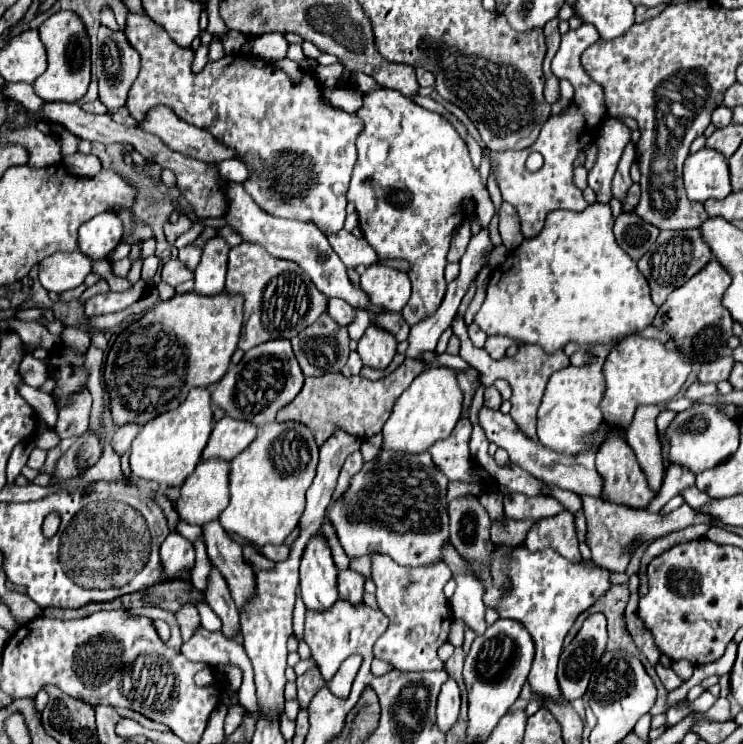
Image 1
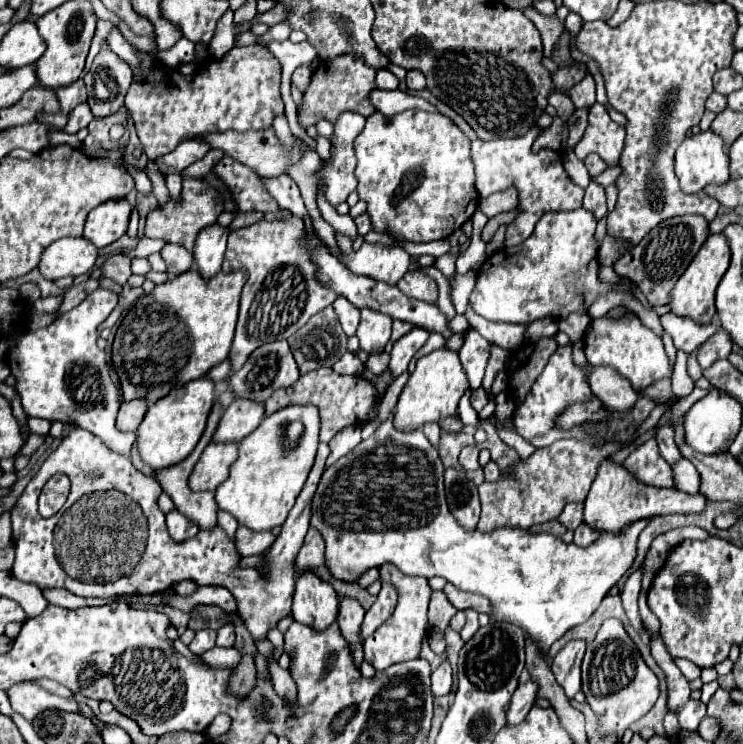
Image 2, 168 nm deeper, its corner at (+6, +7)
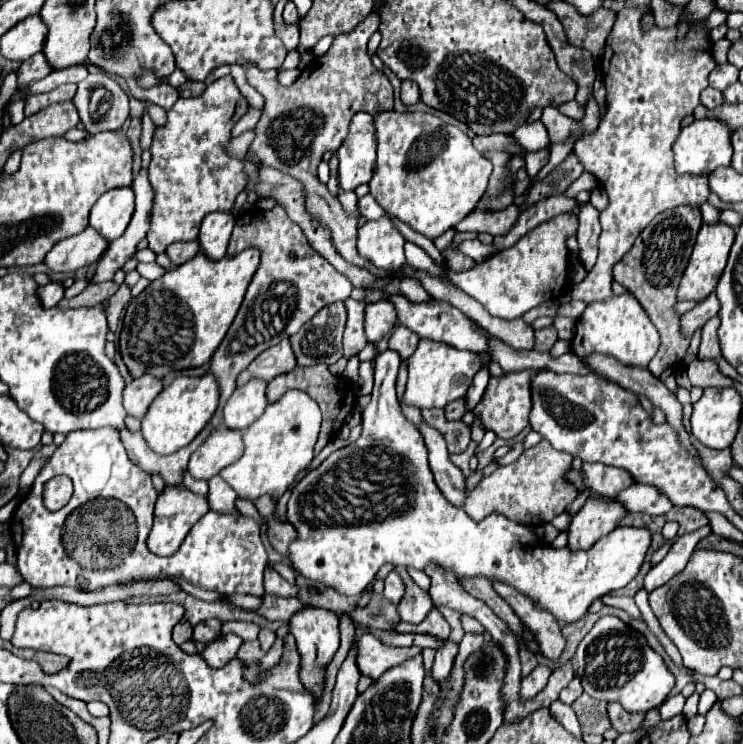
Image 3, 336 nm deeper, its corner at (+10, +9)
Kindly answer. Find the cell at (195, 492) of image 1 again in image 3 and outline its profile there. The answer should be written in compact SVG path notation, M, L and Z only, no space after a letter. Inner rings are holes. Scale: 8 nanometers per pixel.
M218 425L216 429L212 429L208 439L192 453L188 461L188 473L194 479L208 481L212 475L218 475L224 467L238 461L242 453L244 453L242 431Z

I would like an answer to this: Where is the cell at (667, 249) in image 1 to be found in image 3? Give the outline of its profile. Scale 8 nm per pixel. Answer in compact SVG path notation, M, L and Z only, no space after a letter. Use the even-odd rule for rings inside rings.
M682 205L682 207L668 209L660 215L656 215L648 223L648 227L634 241L632 249L614 265L614 281L624 285L640 301L640 305L648 313L650 321L660 331L660 337L662 337L660 349L646 367L658 379L666 369L674 369L674 371L684 369L684 355L688 351L690 337L686 337L680 331L680 325L678 325L680 317L674 311L674 305L678 301L676 289L680 285L680 279L682 279L688 259L692 255L692 247L694 247L698 231L700 231L700 225L702 225L700 207Z

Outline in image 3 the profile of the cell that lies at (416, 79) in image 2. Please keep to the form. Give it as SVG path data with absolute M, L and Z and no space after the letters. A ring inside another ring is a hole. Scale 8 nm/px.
M404 81L402 83L402 91L400 91L400 99L402 99L402 103L406 107L418 103L420 101L420 89L418 89L418 85L414 85L412 81Z

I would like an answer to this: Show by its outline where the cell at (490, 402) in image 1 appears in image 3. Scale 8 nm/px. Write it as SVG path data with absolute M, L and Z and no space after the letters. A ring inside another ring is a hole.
M458 399L458 401L450 403L450 405L446 405L444 407L444 413L446 413L446 419L448 421L458 421L466 413L464 411L464 399Z

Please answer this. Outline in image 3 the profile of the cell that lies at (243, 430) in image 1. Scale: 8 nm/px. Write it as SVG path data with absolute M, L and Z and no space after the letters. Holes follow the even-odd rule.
M250 379L246 385L234 389L232 397L224 405L224 425L230 429L248 429L266 409L268 381Z

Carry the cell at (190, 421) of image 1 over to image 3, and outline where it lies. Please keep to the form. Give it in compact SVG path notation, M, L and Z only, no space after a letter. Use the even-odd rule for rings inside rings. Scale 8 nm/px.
M206 373L202 377L176 377L168 387L162 389L162 393L152 401L146 415L142 417L142 435L146 443L158 455L176 453L178 449L186 447L208 425L214 411L218 409L218 401L220 389L212 373Z

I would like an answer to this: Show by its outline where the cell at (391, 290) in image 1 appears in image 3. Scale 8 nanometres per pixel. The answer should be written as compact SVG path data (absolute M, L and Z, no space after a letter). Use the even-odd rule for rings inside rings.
M388 217L366 221L358 229L358 251L380 269L400 269L404 259L404 237Z

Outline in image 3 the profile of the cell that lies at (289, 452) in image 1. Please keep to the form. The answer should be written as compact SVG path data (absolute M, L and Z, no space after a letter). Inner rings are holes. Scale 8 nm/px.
M292 389L276 403L270 403L264 415L246 429L244 433L244 455L222 469L222 479L244 499L258 499L264 493L280 497L286 487L294 481L296 473L310 465L314 457L314 445L320 433L320 407L304 391Z

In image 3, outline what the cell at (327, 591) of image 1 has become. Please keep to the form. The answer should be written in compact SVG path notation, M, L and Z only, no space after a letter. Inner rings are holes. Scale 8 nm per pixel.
M302 609L290 619L292 635L296 639L296 649L300 655L300 681L306 691L314 697L314 705L320 701L326 685L326 667L330 665L334 653L340 647L340 633L338 633L338 615L326 609Z

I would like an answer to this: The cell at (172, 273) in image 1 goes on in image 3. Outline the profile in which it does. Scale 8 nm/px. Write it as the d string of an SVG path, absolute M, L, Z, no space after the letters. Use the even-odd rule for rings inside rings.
M194 239L194 241L178 241L178 243L168 245L166 255L174 263L174 267L178 267L178 265L186 263L188 259L192 259L198 251L200 251L200 243Z

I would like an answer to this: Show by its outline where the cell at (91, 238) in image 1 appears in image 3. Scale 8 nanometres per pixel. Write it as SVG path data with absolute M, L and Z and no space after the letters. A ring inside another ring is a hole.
M118 187L104 193L90 213L90 225L98 229L108 241L118 239L134 213L134 191L132 187Z

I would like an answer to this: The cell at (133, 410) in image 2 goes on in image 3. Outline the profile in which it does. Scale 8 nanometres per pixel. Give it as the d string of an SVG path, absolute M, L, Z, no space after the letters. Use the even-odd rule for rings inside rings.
M142 375L138 379L132 379L124 389L124 409L128 415L142 419L148 411L150 403L158 397L158 393L164 389L164 381L156 379L152 375Z

